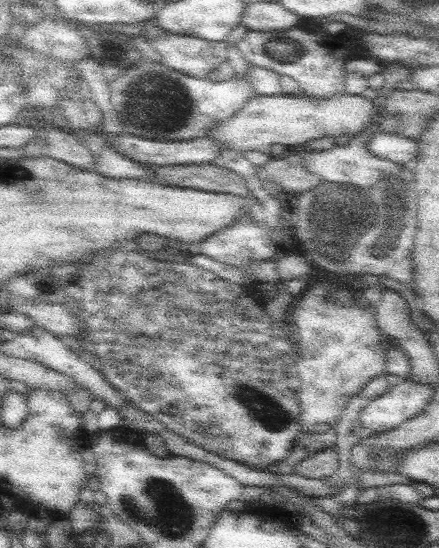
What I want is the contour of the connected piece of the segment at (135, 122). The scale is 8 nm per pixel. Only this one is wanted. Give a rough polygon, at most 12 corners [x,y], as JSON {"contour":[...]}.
{"contour":[[150,59],[109,86],[126,133],[202,138],[254,95]]}

